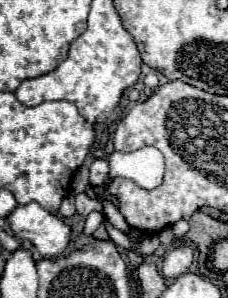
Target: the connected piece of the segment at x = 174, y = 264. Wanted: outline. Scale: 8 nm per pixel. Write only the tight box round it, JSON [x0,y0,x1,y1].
[162,245,194,279]

